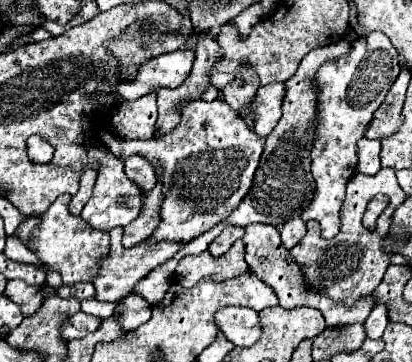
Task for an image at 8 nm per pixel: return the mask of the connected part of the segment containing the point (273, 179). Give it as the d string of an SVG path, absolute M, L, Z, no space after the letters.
M334 42L328 46L316 48L314 52L310 52L306 56L306 60L302 60L296 74L284 82L286 96L282 102L282 118L266 138L262 160L258 164L258 172L254 174L254 184L252 184L250 192L244 196L242 204L238 204L238 208L232 212L232 216L228 216L226 220L216 224L208 234L202 234L200 238L192 240L192 244L186 244L180 250L184 256L204 252L208 248L208 244L228 224L242 226L242 228L248 224L256 224L256 222L270 224L270 226L282 226L286 220L300 216L300 212L310 204L310 198L316 188L312 174L310 174L310 148L314 144L314 128L316 128L316 118L314 118L316 116L316 90L312 88L312 78L314 78L318 66L322 66L326 60L334 60L344 54L348 54L348 42Z

